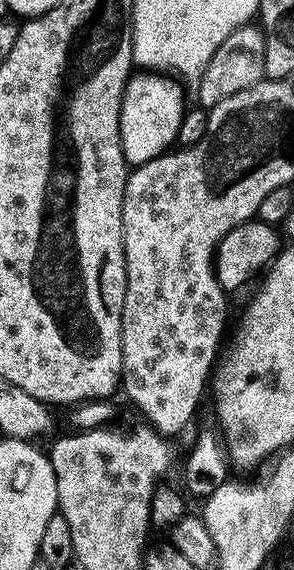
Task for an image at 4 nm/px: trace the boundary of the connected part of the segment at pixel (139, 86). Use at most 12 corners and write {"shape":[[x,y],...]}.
{"shape":[[166,74],[131,79],[120,114],[127,164],[178,144],[186,92]]}

